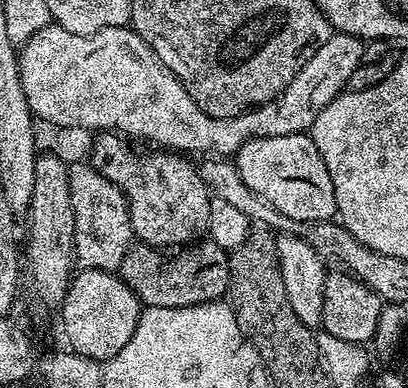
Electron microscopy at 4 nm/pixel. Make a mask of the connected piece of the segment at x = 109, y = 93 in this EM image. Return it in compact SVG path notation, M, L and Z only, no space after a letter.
M53 24L42 28L42 32L38 32L29 42L24 43L18 57L20 59L22 92L26 92L26 100L32 110L33 119L65 126L66 128L82 128L91 132L115 132L132 140L145 138L146 141L152 142L148 144L155 144L157 147L167 148L172 152L187 152L189 155L204 154L200 156L234 156L242 148L242 144L246 144L251 138L290 136L291 134L303 134L311 131L314 120L318 120L318 112L322 112L322 108L326 108L326 104L330 104L339 94L343 94L348 90L348 81L350 76L354 76L354 68L358 68L362 64L360 60L361 49L361 39L355 38L353 34L334 32L330 36L330 40L326 40L326 44L322 44L322 48L318 48L318 52L314 52L314 56L310 56L310 60L306 60L306 64L302 64L302 68L294 76L294 80L290 80L288 87L276 99L265 102L263 106L254 106L251 110L245 110L244 113L238 116L226 116L225 118L215 118L206 112L202 112L202 108L198 108L198 104L194 104L190 92L186 92L184 85L165 68L162 60L158 60L158 56L150 48L150 44L146 44L146 40L142 40L142 36L138 36L138 32L128 26L102 28L93 34L75 34L74 32L66 32L66 28Z

